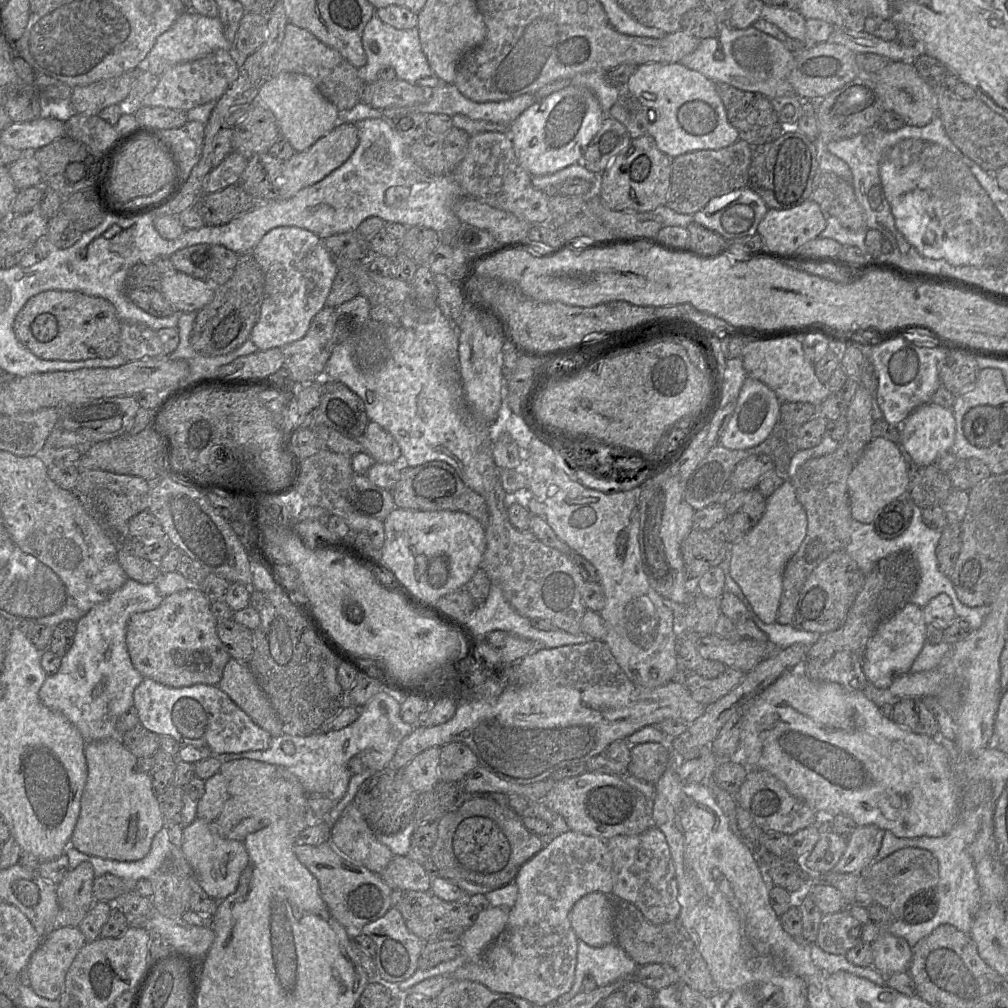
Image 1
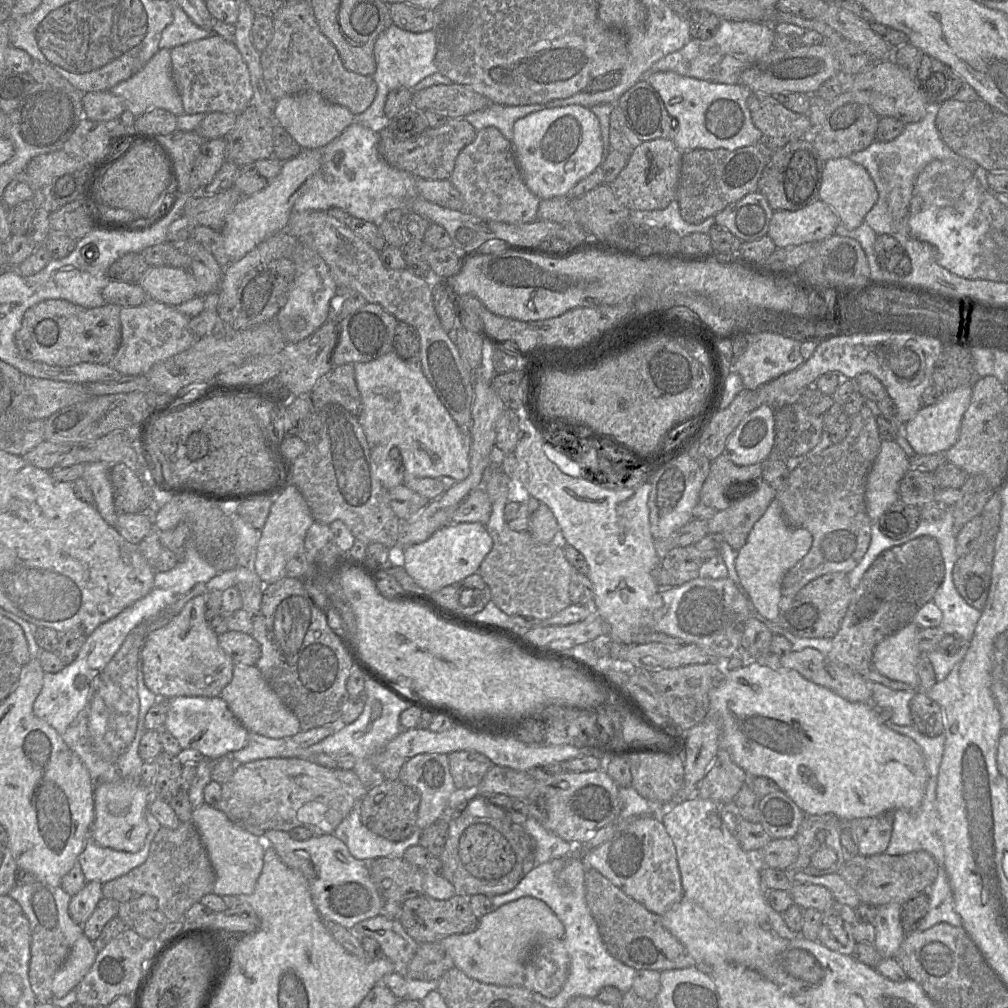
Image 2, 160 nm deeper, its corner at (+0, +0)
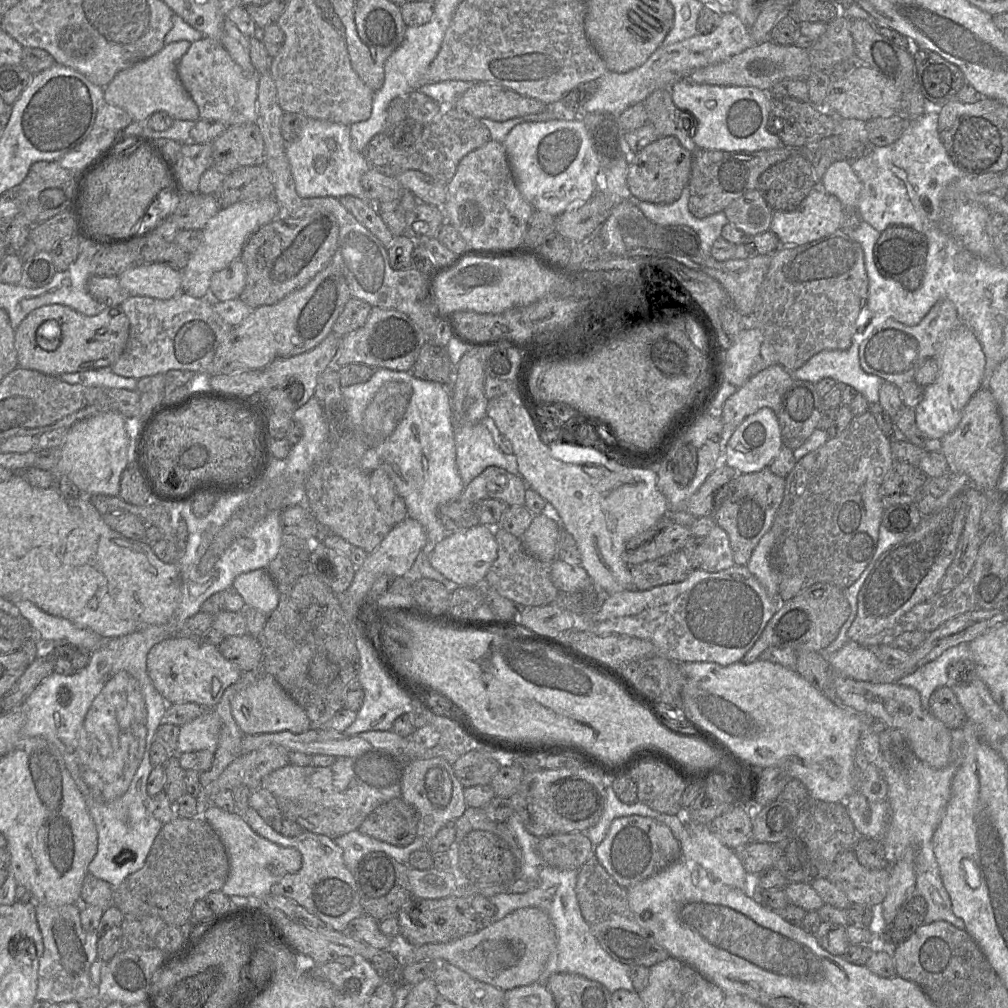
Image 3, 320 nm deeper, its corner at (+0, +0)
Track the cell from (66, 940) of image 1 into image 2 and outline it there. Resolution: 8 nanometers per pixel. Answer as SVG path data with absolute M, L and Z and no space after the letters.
M83 934L74 943L70 954L55 973L52 981L52 993L56 998L64 998L76 988L91 969L97 955L94 941Z

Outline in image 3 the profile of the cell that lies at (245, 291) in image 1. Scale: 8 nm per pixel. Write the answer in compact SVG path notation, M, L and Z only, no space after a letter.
M282 210L280 216L276 219L270 221L269 223L261 226L258 230L256 230L251 237L246 242L243 251L240 255L240 259L245 265L246 268L246 283L243 292L241 293L239 299L242 300L247 306L251 309L256 309L260 306L265 305L273 305L287 295L292 293L293 291L303 287L306 285L317 273L323 270L329 263L331 263L332 258L335 254L338 242L338 235L339 235L339 226L335 216L330 212L320 212L316 213L312 216L305 217L305 218L291 218L287 215L282 215Z

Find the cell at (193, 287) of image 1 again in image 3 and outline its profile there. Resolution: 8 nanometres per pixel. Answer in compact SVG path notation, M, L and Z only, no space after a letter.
M158 262L134 265L118 280L130 296L168 300L182 291L181 271Z

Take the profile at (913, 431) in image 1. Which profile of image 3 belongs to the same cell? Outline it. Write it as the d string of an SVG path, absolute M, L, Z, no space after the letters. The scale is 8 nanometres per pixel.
M961 324L938 344L934 359L939 369L937 379L924 387L924 397L915 408L915 416L923 433L933 440L941 440L957 427L965 406L983 386L986 358L975 334Z

